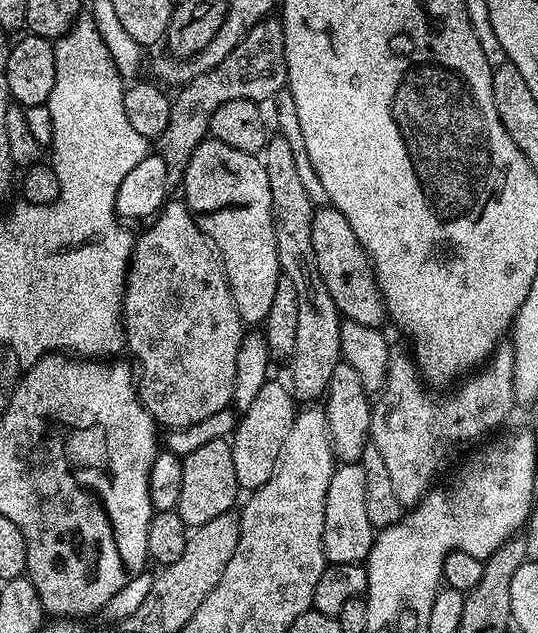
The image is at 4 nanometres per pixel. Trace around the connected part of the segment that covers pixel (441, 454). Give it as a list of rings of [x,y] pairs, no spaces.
[[[511,344],[497,345],[483,368],[465,376],[459,385],[460,389],[453,393],[435,397],[424,390],[425,382],[418,376],[418,366],[409,354],[407,357],[404,353],[393,352],[388,358],[384,387],[372,401],[370,444],[378,447],[382,454],[394,483],[396,502],[402,507],[419,503],[435,482],[432,480],[440,464],[447,459],[448,452],[455,445],[472,441],[483,433],[491,434],[499,430],[499,425],[511,415],[512,408],[517,408],[518,402],[514,395],[514,351]]]

